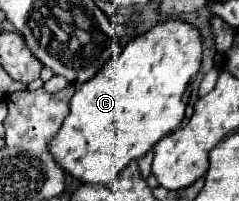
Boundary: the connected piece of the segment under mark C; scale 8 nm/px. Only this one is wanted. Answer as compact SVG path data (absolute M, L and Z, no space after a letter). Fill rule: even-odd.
M164 20L130 40L118 60L106 62L92 80L76 88L70 114L50 142L56 162L86 184L112 182L128 162L142 158L162 136L178 128L186 110L186 92L200 64L202 34L190 22Z

